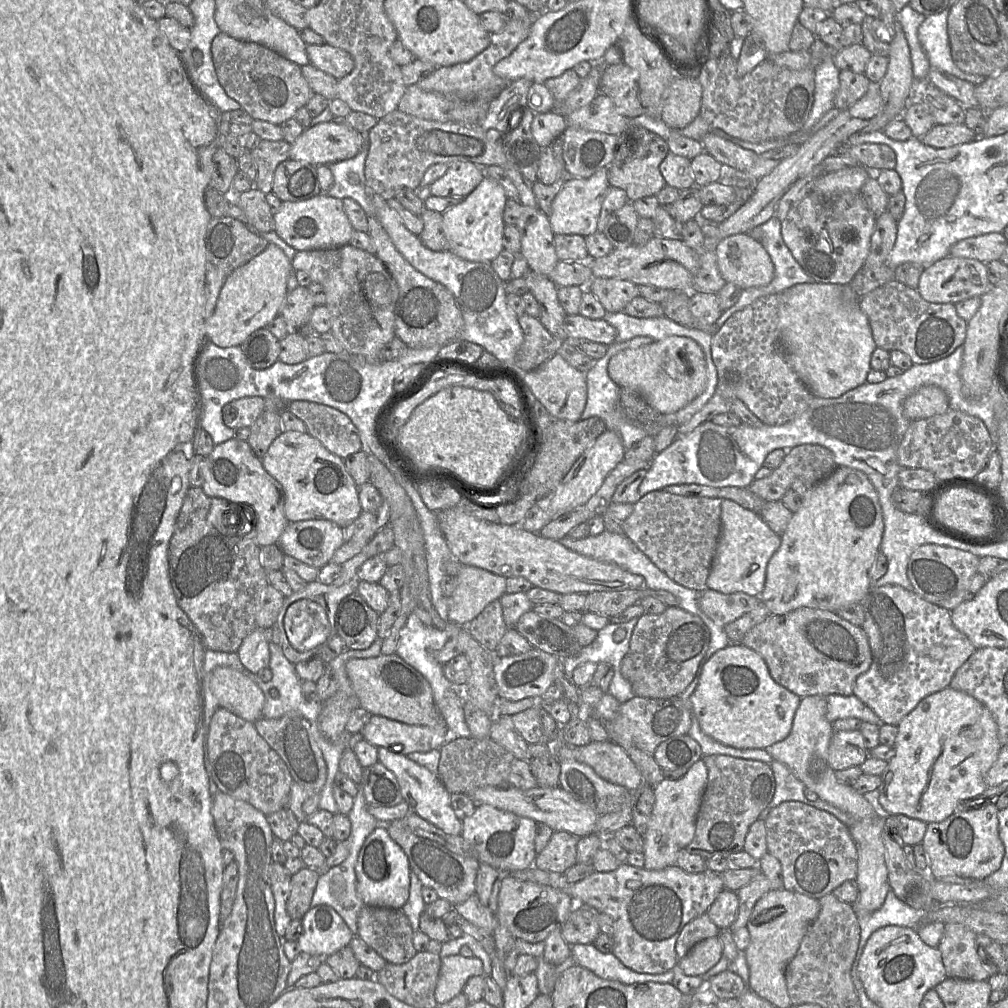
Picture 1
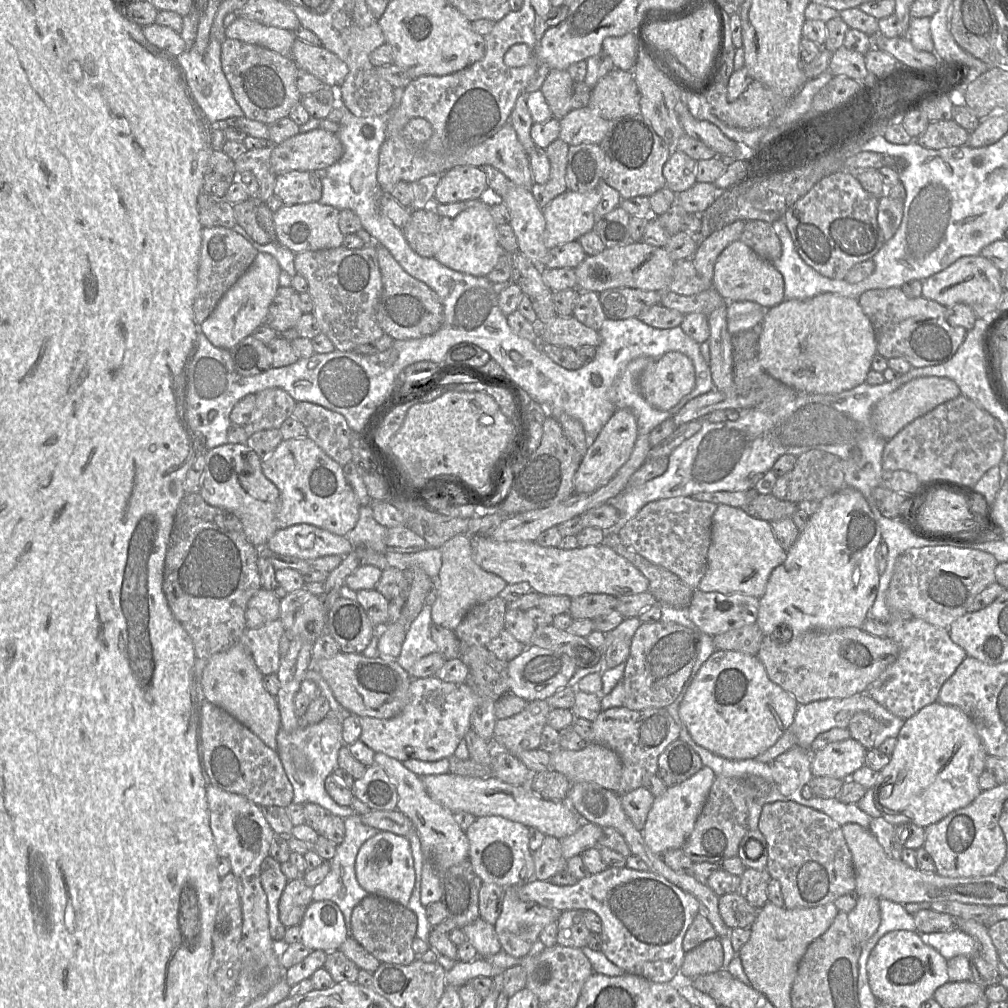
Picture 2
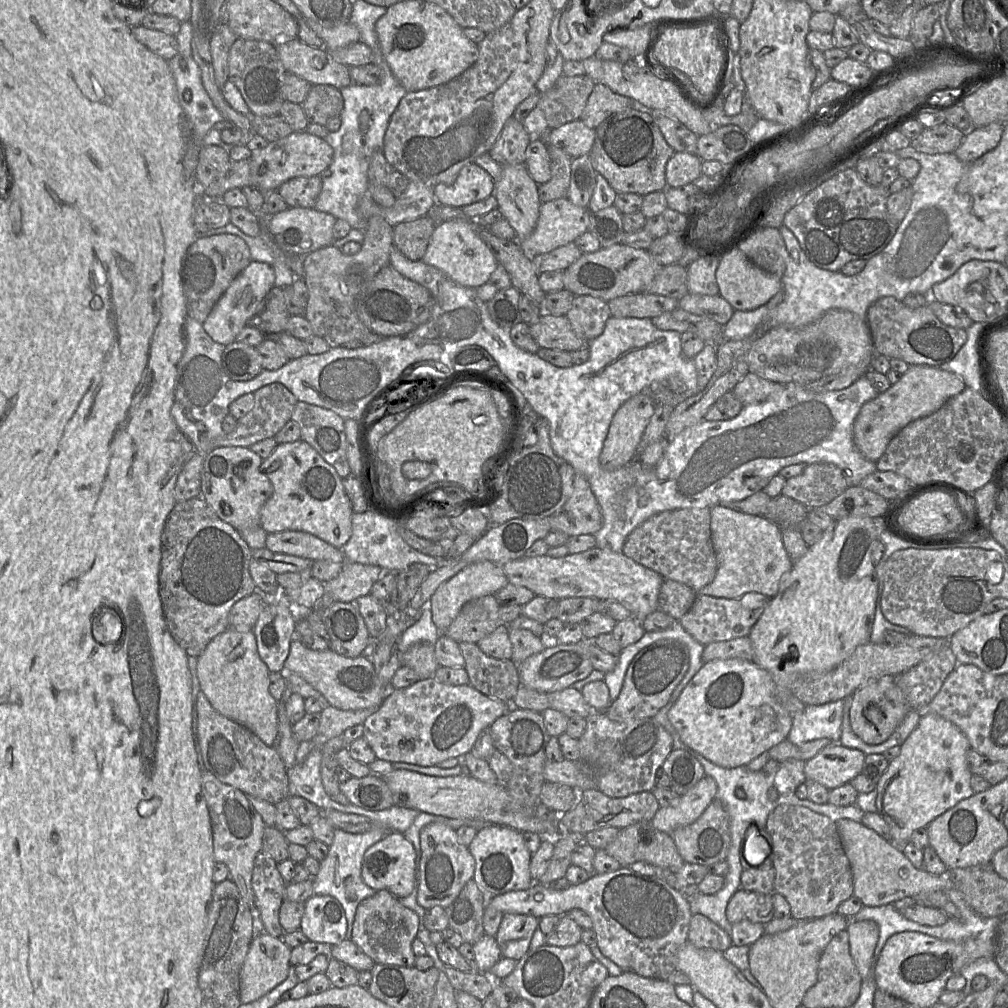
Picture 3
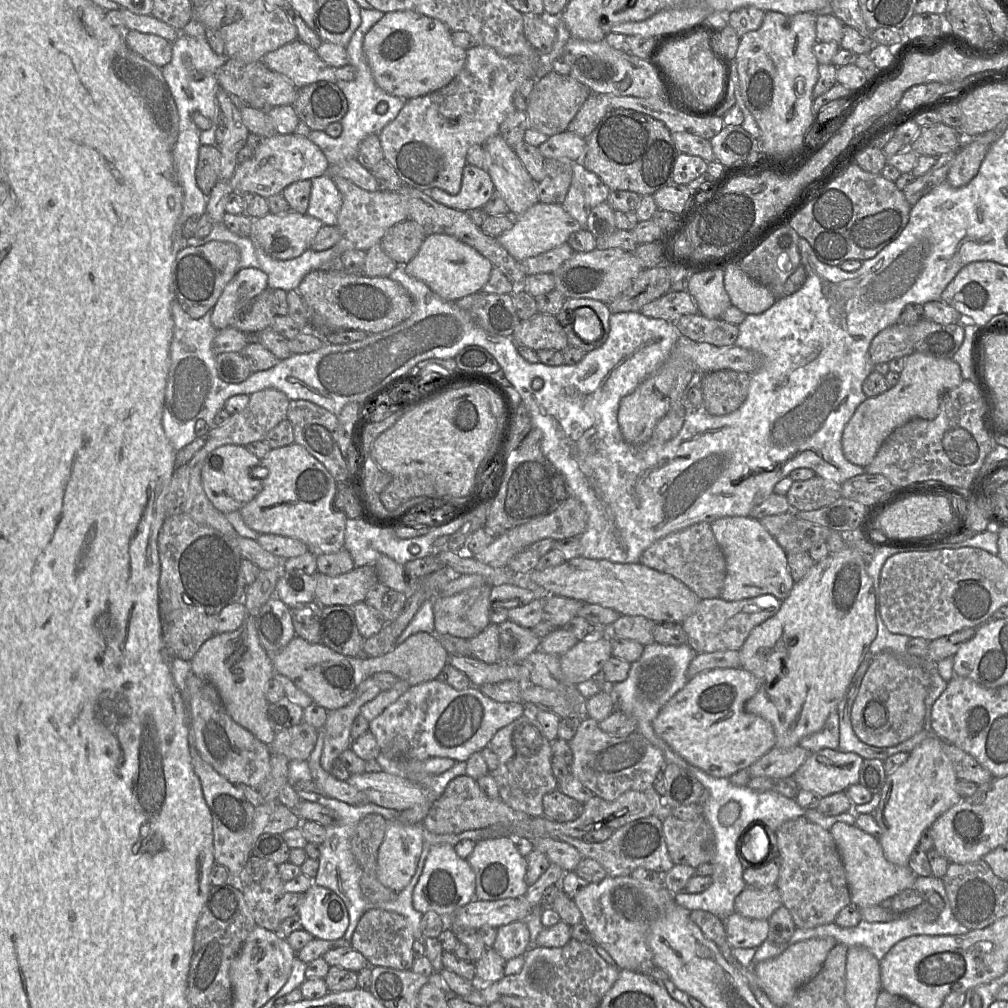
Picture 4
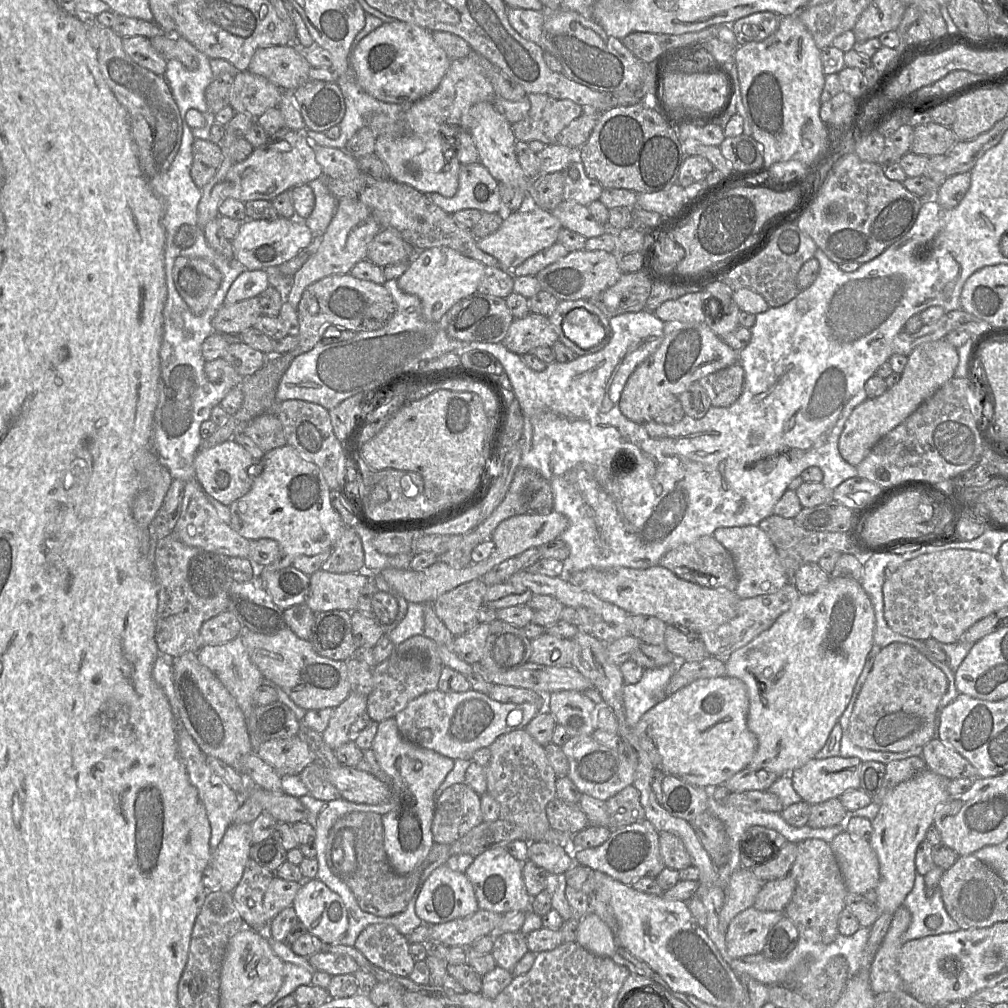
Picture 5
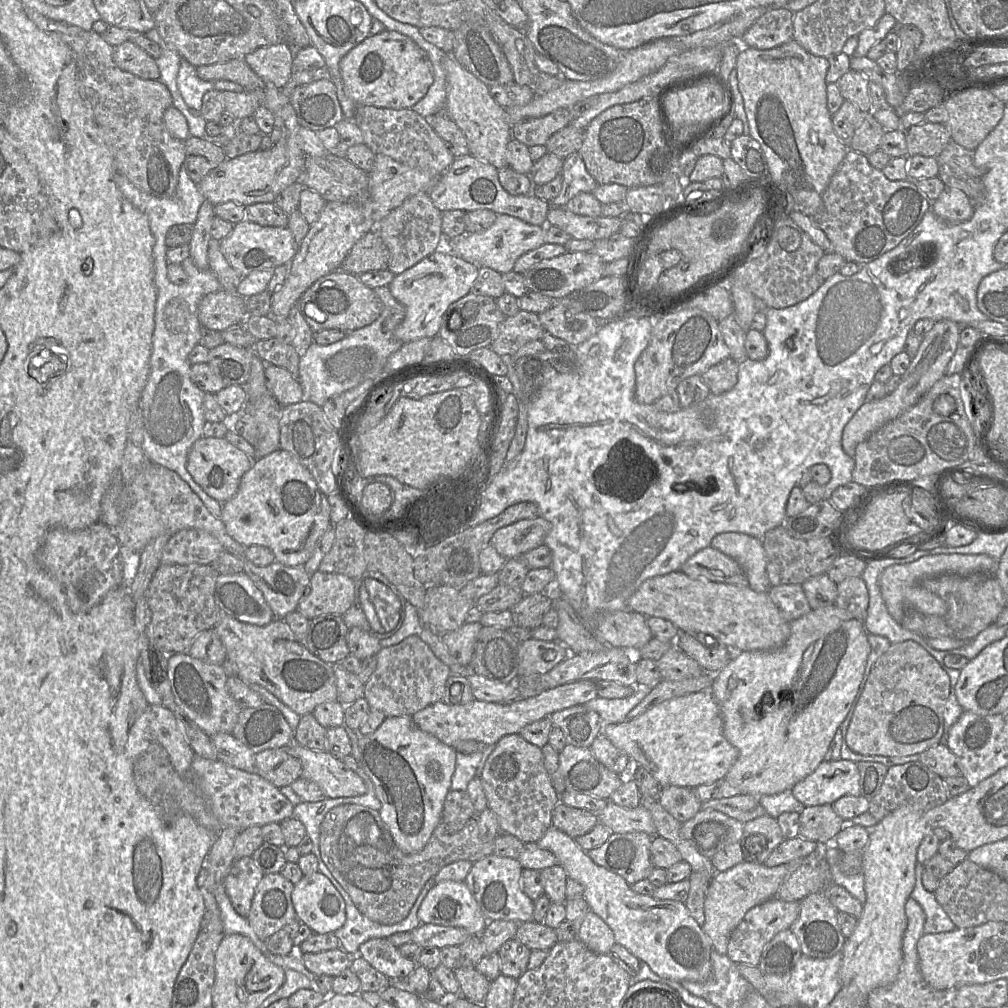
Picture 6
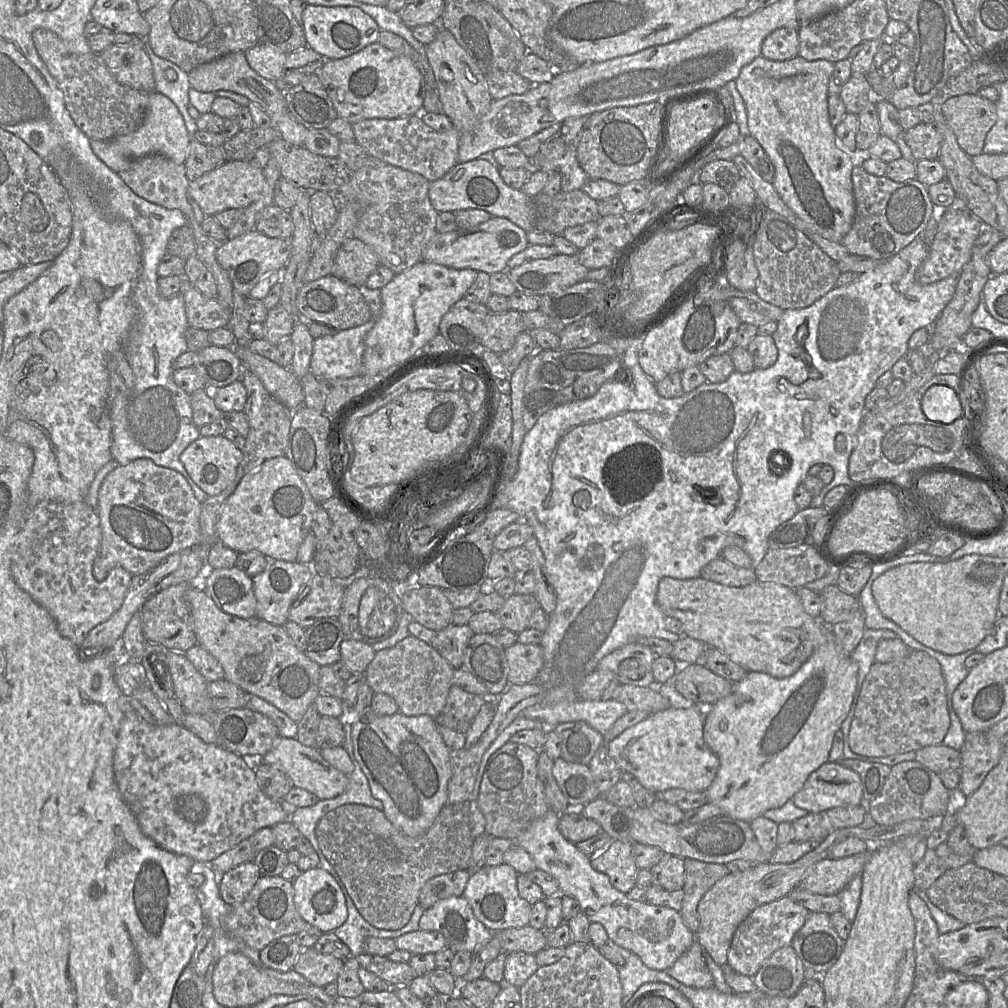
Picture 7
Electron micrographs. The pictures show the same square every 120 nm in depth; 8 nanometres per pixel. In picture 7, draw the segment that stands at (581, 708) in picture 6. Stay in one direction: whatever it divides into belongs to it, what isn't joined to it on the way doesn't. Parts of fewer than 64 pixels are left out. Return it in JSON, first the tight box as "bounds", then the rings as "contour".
{"bounds":[553,721,605,765],"contour":[[[584,721],[565,722],[553,727],[561,739],[561,757],[573,763],[588,765],[597,749],[605,743],[604,735]]]}

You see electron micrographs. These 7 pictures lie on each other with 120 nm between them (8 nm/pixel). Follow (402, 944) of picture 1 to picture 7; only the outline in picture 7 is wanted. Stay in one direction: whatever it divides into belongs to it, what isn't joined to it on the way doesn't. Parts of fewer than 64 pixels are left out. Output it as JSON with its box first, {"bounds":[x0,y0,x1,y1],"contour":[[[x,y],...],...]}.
{"bounds":[356,953,416,987],"contour":[[[361,953],[356,957],[359,965],[385,980],[392,987],[408,986],[416,976],[406,962],[394,962],[386,956]]]}

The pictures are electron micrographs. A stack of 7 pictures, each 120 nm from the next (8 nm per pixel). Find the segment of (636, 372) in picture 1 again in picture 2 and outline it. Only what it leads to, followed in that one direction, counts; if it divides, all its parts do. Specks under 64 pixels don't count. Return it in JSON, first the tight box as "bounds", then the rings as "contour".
{"bounds":[638,352,694,411],"contour":[[[668,352],[644,369],[638,383],[641,395],[653,408],[667,411],[694,389],[694,365],[686,355]]]}

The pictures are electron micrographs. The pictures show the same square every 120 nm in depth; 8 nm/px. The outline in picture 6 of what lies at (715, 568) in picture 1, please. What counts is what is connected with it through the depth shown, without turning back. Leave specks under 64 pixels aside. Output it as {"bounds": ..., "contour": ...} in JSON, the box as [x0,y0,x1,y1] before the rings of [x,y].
{"bounds":[711,532,771,594],"contour":[[[724,532],[712,539],[711,546],[741,566],[747,576],[748,587],[768,594],[771,584],[766,573],[766,555],[760,539],[740,532]]]}

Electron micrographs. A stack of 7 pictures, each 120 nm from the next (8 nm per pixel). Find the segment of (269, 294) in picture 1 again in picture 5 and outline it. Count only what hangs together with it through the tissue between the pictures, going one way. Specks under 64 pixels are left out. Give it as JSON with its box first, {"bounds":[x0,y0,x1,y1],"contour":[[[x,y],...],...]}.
{"bounds":[224,269,269,304],"contour":[[[265,269],[245,270],[230,286],[224,300],[224,304],[256,297],[269,286],[268,274]]]}

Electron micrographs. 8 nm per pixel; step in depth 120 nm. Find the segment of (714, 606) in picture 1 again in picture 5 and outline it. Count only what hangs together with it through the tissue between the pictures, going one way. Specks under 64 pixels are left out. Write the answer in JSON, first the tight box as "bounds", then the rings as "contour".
{"bounds":[699,583,800,659],"contour":[[[788,583],[772,594],[739,599],[737,614],[733,619],[714,630],[699,633],[708,654],[721,659],[728,658],[734,651],[747,645],[762,632],[768,630],[783,613],[791,608],[799,596],[800,593],[794,584]]]}

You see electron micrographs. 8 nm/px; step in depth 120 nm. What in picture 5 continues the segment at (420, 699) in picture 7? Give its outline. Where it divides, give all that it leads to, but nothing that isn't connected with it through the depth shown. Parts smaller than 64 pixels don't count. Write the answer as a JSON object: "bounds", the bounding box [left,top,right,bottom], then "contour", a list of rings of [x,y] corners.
{"bounds":[367,651,442,722],"contour":[[[395,651],[382,663],[372,667],[373,689],[367,697],[367,713],[374,722],[394,718],[418,696],[438,689],[442,663],[430,663],[422,657],[402,657]]]}

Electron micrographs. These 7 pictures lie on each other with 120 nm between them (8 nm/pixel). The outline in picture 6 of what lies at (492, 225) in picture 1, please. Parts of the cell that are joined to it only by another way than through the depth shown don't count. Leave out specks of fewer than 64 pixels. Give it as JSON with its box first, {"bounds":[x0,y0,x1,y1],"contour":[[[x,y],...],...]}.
{"bounds":[388,250,479,343],"contour":[[[437,250],[394,276],[388,287],[394,298],[405,307],[405,317],[394,330],[394,336],[402,343],[438,336],[446,310],[452,303],[471,292],[478,271],[479,267],[476,265]]]}

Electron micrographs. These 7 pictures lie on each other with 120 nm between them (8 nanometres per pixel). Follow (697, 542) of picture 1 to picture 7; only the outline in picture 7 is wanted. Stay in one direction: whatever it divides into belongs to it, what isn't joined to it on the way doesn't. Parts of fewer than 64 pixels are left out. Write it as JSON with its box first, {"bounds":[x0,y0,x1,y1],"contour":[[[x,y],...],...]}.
{"bounds":[700,556,757,587],"contour":[[[721,556],[705,565],[700,577],[730,587],[744,587],[757,580],[752,568],[738,567]]]}

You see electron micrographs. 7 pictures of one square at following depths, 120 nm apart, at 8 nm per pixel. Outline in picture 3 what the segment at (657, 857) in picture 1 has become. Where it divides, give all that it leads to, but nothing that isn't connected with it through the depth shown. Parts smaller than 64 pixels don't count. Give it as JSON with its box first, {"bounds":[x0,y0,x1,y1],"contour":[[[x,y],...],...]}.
{"bounds":[651,775,717,834],"contour":[[[705,775],[693,788],[679,797],[675,806],[660,807],[651,820],[659,831],[671,834],[676,828],[693,823],[716,798],[717,783]]]}

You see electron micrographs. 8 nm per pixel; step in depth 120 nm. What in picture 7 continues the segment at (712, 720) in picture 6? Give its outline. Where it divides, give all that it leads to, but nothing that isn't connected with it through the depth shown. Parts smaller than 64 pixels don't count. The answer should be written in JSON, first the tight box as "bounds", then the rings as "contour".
{"bounds":[607,706,719,792],"contour":[[[704,706],[668,708],[650,714],[607,742],[610,756],[622,771],[632,773],[648,790],[661,792],[680,788],[705,791],[719,769],[718,757],[704,741]]]}

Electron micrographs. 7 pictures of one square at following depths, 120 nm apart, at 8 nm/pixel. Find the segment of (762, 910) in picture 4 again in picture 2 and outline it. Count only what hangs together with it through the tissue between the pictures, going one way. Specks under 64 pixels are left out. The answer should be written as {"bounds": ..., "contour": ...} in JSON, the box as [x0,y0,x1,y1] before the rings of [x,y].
{"bounds":[718,892,759,929],"contour":[[[739,892],[720,896],[718,908],[724,923],[730,929],[751,927],[759,911],[758,908],[751,906]]]}

